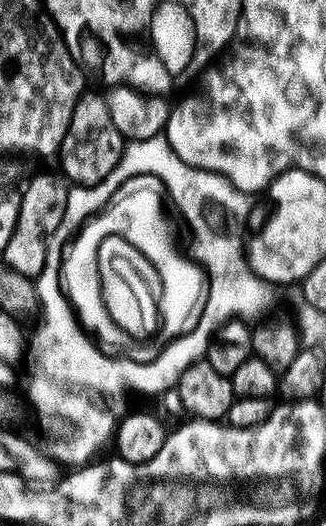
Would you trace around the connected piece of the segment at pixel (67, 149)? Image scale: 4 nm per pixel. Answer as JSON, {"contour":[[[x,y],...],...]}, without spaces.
{"contour":[[[85,93],[77,101],[73,109],[73,117],[69,121],[69,129],[65,133],[63,143],[59,146],[57,160],[63,168],[62,174],[72,184],[91,187],[112,178],[116,174],[115,166],[124,162],[123,148],[125,140],[117,133],[117,125],[113,125],[113,117],[109,115],[109,105],[102,94]]]}

